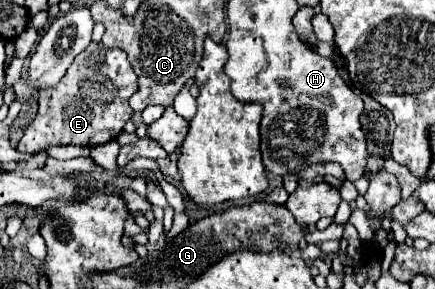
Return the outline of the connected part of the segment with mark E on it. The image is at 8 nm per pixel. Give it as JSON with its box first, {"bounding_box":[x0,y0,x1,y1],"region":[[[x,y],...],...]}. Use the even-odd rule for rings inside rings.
{"bounding_box":[16,43,138,153],"region":[[[90,43],[86,51],[82,51],[74,63],[68,67],[64,79],[48,89],[40,91],[38,95],[38,115],[36,119],[26,127],[20,143],[16,145],[18,153],[38,153],[46,151],[52,145],[84,145],[84,147],[96,147],[108,141],[114,141],[118,133],[124,129],[124,123],[130,121],[132,109],[128,105],[128,99],[138,89],[138,77],[132,69],[132,65],[126,59],[126,51],[122,49],[106,49],[102,43]]]}

